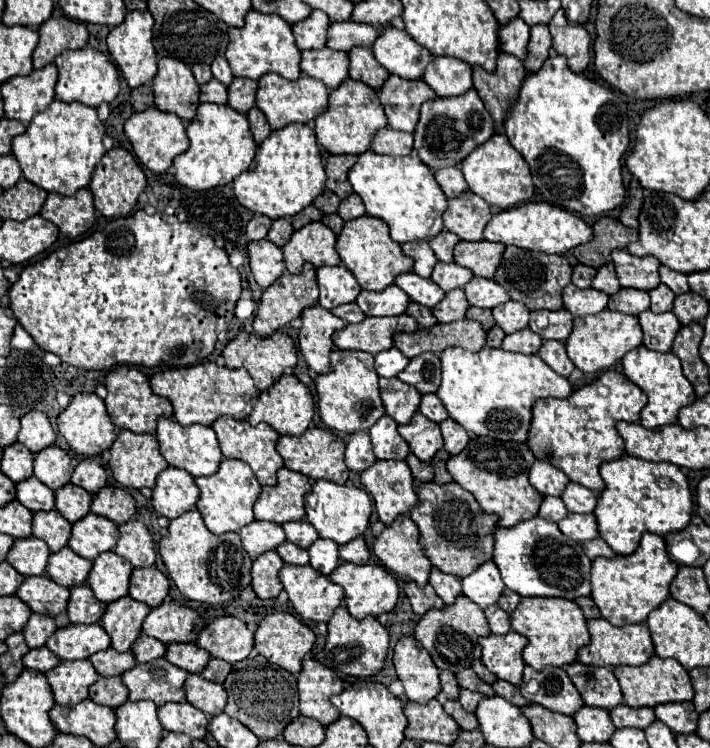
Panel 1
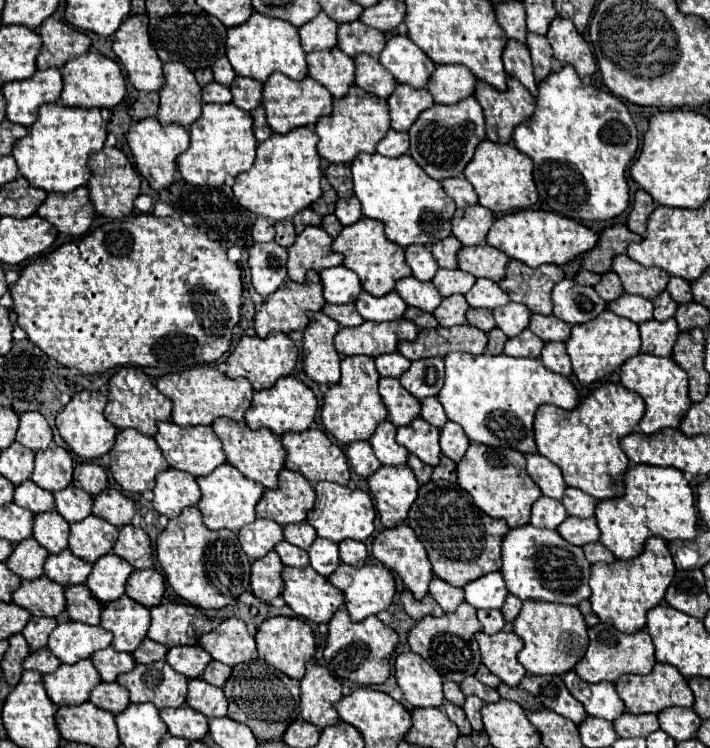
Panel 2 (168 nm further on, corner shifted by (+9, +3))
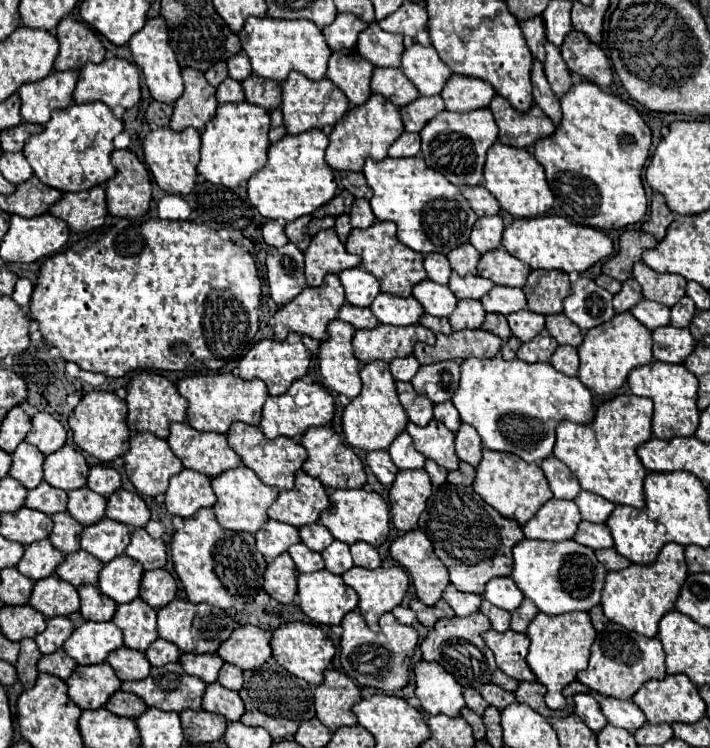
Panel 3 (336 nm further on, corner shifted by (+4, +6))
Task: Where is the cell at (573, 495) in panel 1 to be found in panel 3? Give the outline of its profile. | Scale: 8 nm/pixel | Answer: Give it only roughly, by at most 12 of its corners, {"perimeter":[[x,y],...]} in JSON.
{"perimeter":[[579,492],[575,504],[583,520],[607,522],[613,502],[597,494]]}

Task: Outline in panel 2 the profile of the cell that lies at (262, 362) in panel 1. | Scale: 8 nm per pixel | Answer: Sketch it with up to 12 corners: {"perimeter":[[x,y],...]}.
{"perimeter":[[284,333],[242,337],[226,375],[254,391],[290,375],[296,345]]}

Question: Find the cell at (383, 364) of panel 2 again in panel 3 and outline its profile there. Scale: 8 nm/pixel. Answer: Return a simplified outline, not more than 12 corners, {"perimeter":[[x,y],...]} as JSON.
{"perimeter":[[415,356],[395,358],[391,374],[395,380],[409,382],[421,364]]}

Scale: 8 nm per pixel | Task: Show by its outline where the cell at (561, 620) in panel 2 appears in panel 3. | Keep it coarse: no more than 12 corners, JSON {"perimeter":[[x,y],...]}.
{"perimeter":[[537,614],[527,664],[551,710],[585,670],[595,642],[589,614]]}

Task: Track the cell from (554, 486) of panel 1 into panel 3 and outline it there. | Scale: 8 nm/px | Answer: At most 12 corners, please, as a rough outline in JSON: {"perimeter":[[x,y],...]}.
{"perimeter":[[555,456],[541,468],[555,498],[573,500],[581,484]]}

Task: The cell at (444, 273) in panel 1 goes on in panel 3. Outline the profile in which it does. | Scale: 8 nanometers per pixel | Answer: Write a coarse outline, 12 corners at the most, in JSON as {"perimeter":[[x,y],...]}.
{"perimeter":[[451,274],[457,300],[481,300],[495,284],[483,276]]}

